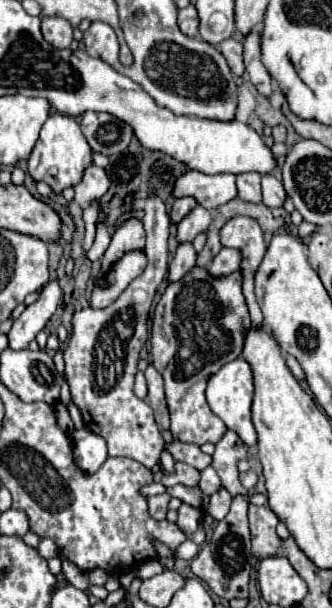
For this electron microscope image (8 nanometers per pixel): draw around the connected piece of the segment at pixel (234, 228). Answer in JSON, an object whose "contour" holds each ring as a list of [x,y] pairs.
{"contour":[[[232,217],[226,221],[226,225],[220,229],[220,241],[224,247],[238,247],[242,251],[242,273],[244,273],[244,297],[250,309],[252,317],[252,327],[262,329],[264,327],[264,317],[262,311],[256,303],[254,297],[254,271],[258,269],[264,253],[266,253],[266,243],[262,229],[258,227],[256,219],[246,219],[246,217]]]}

